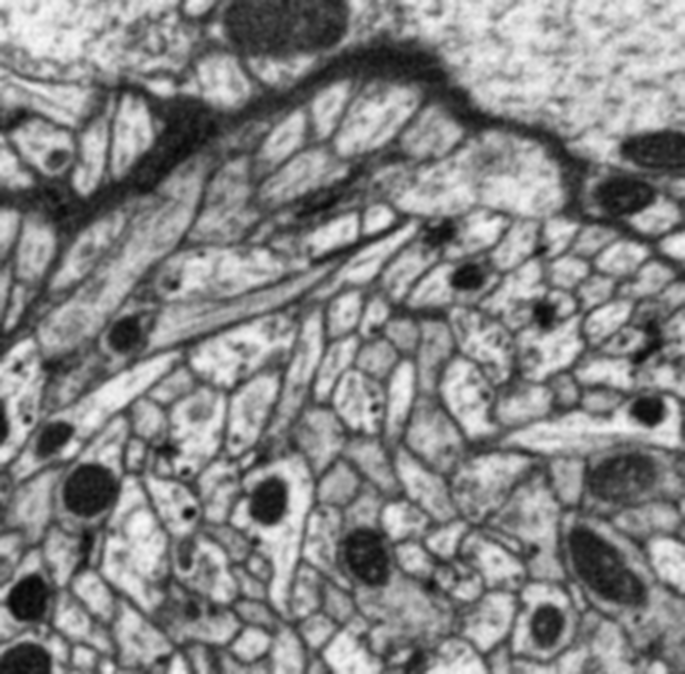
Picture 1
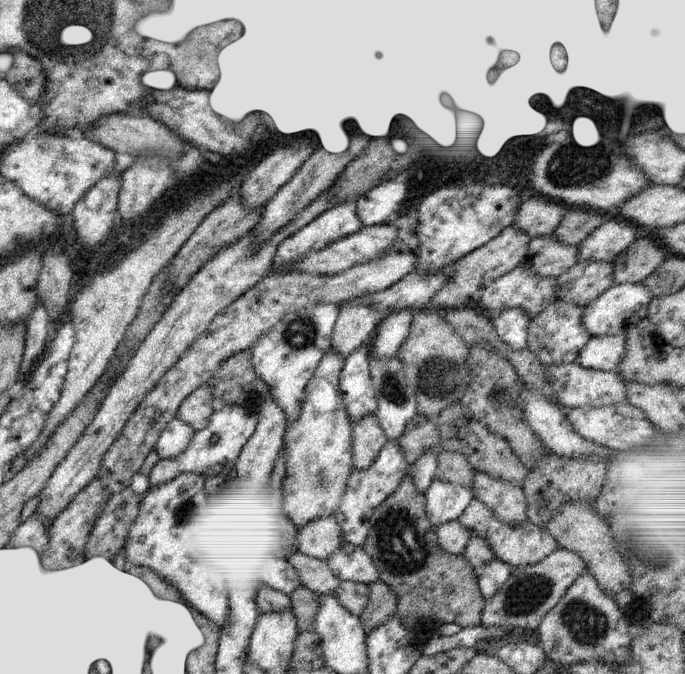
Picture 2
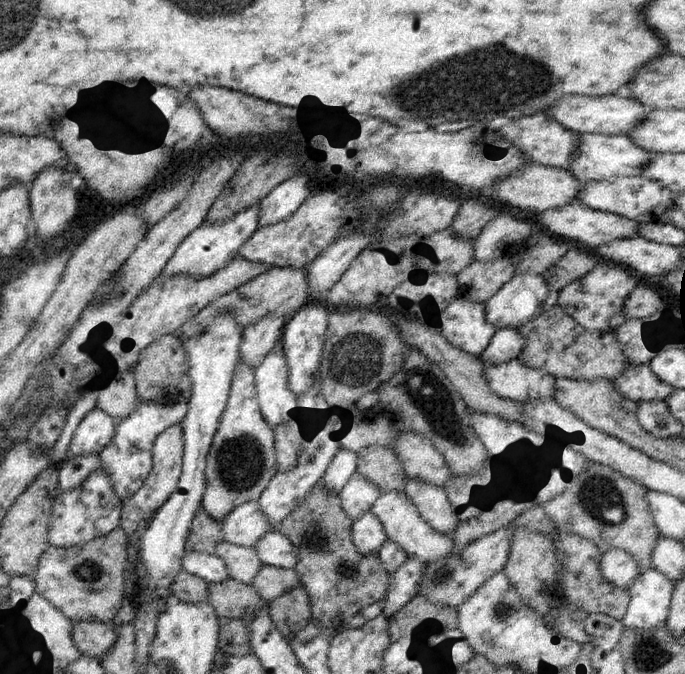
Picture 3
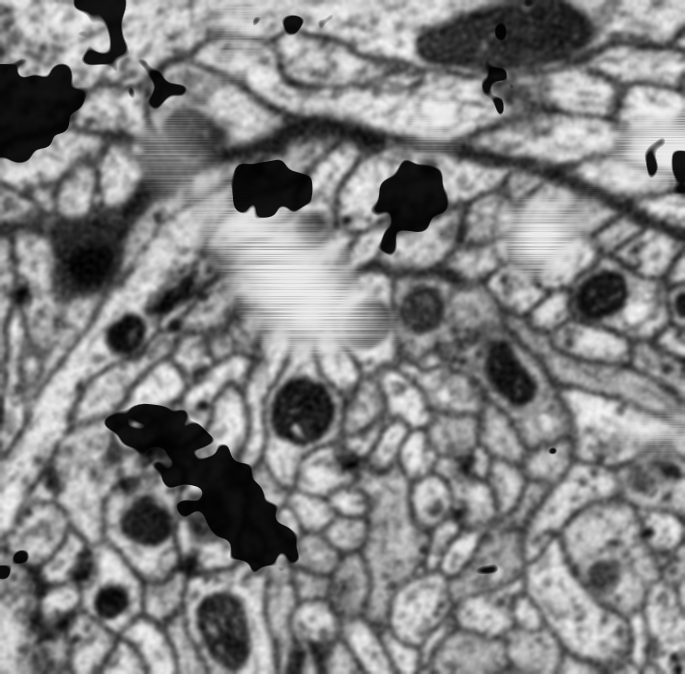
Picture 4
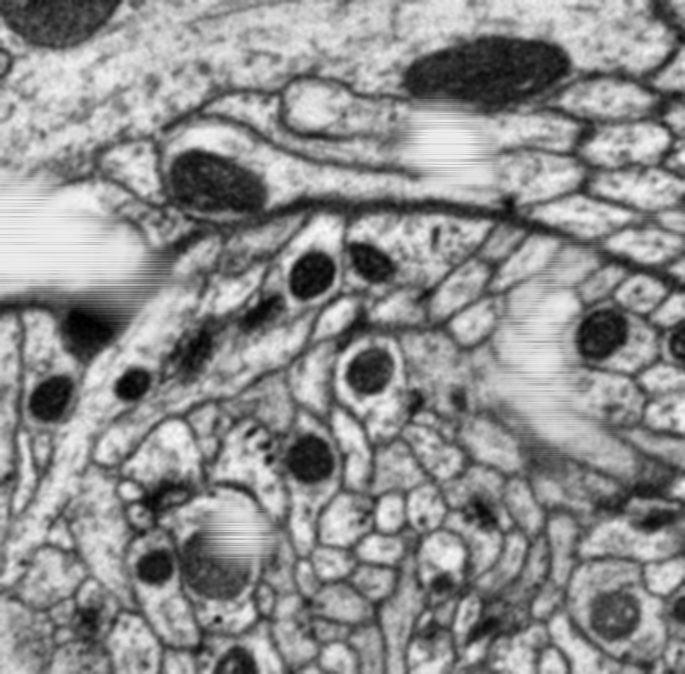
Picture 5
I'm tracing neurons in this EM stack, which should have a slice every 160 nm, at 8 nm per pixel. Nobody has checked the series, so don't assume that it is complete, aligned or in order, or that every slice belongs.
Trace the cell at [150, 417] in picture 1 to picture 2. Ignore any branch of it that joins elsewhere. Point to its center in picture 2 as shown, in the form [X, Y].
[197, 410]

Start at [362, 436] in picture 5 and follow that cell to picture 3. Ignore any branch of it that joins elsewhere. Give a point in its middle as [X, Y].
[278, 404]

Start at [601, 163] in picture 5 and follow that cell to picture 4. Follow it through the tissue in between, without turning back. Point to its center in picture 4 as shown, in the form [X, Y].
[643, 109]

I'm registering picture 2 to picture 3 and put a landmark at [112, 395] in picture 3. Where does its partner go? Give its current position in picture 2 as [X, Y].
[199, 412]

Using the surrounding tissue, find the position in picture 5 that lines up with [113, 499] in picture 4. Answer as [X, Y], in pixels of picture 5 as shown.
[120, 550]

